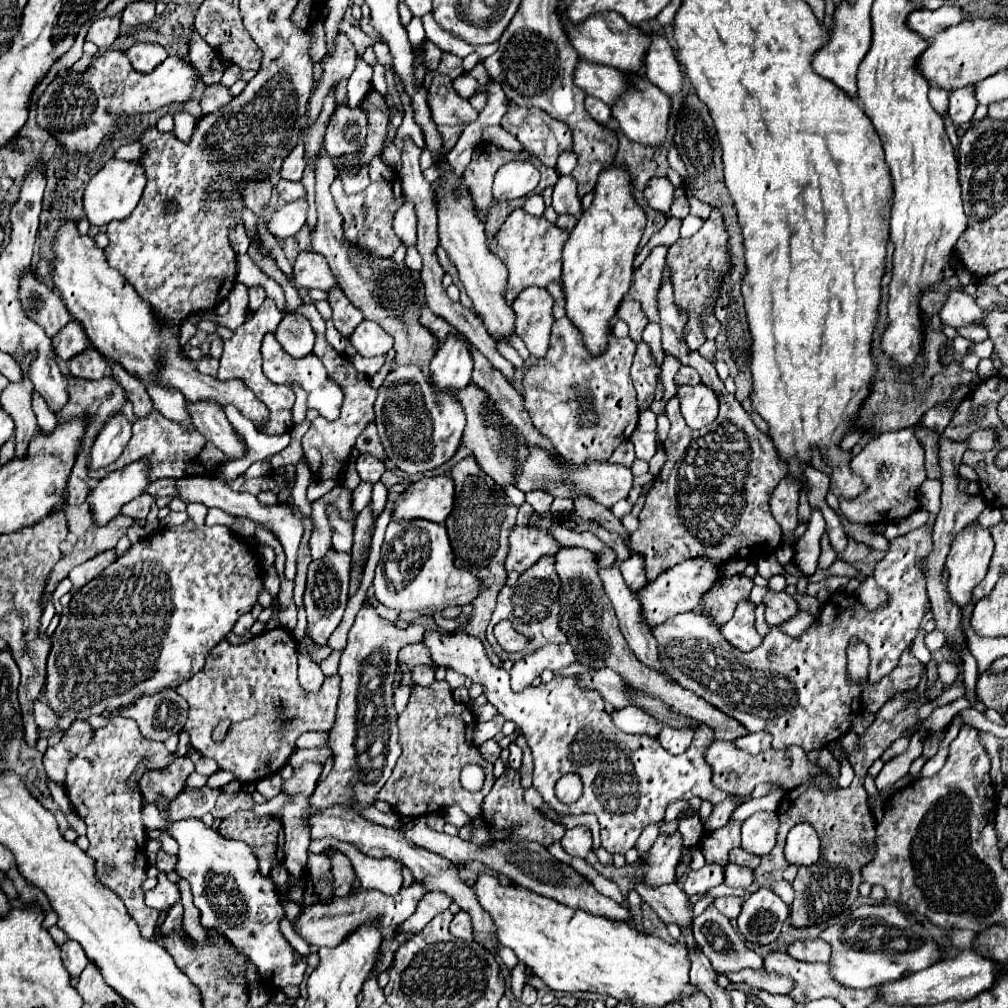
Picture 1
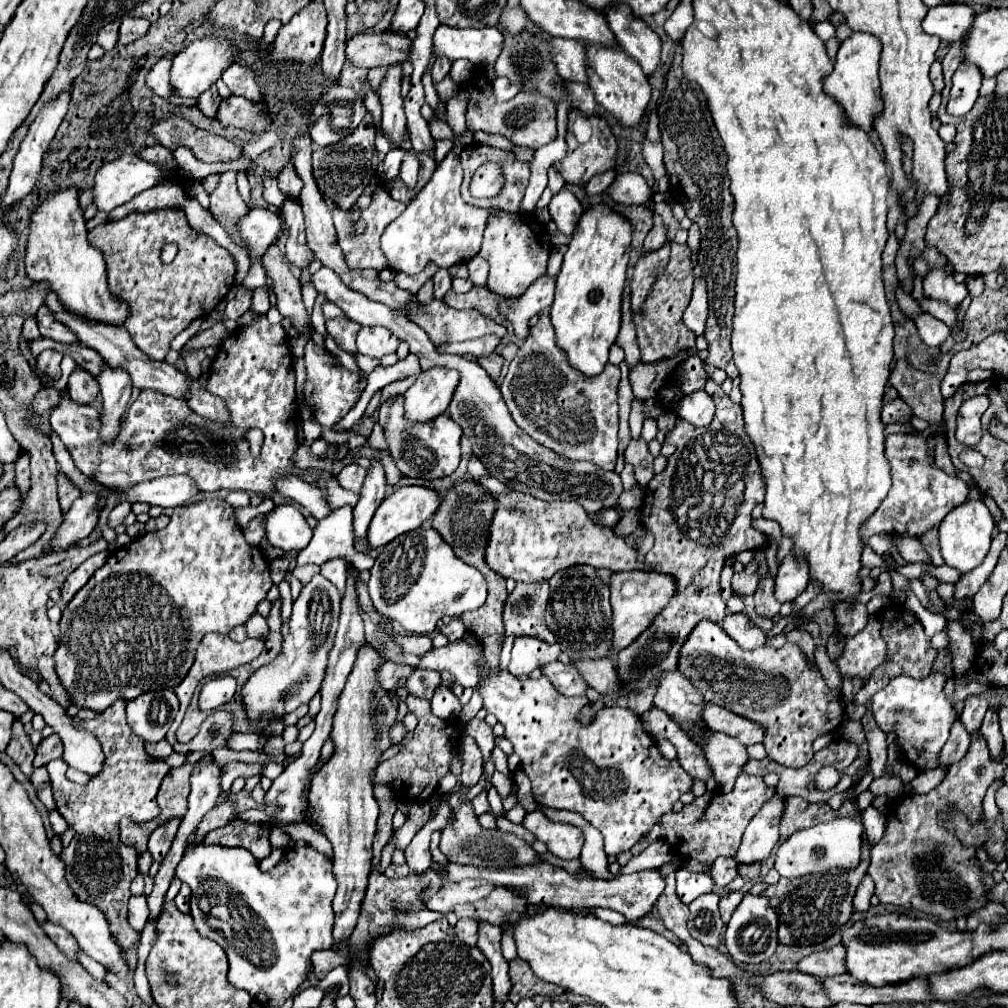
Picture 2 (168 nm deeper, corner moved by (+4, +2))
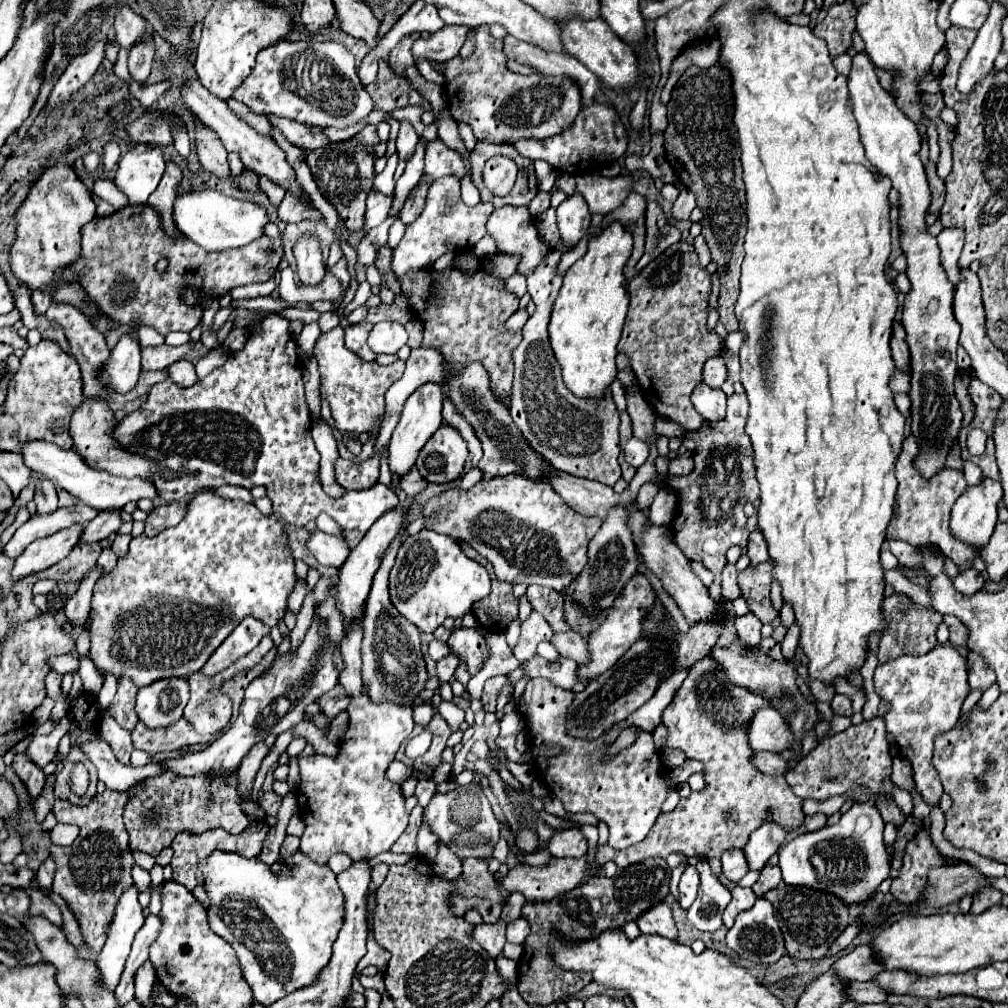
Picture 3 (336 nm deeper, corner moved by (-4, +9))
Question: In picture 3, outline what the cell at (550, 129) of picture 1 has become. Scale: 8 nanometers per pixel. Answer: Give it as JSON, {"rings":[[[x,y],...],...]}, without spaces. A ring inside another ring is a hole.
{"rings":[[[488,26],[476,28],[476,50],[468,60],[462,62],[460,58],[454,58],[454,60],[446,62],[446,70],[444,70],[446,98],[448,98],[448,108],[450,108],[456,122],[466,122],[474,130],[474,136],[480,142],[496,142],[496,144],[504,144],[504,142],[512,144],[514,140],[520,140],[520,138],[542,140],[542,138],[560,134],[562,130],[572,126],[572,124],[568,124],[568,120],[564,116],[562,104],[572,104],[572,110],[580,110],[580,90],[570,78],[518,76],[518,74],[512,74],[510,70],[506,70],[504,62],[506,62],[506,56],[502,52],[502,40],[492,38],[488,32]],[[528,90],[538,92],[538,94],[530,94],[530,96],[542,96],[540,92],[548,92],[548,96],[546,96],[546,100],[522,96]]]}

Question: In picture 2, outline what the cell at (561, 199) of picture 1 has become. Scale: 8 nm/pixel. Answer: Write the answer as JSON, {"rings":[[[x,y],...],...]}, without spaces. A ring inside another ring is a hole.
{"rings":[[[566,187],[552,197],[548,209],[558,231],[572,237],[558,273],[556,297],[550,307],[556,345],[576,371],[584,377],[596,377],[604,371],[608,351],[620,331],[620,301],[626,283],[632,227],[606,205],[592,205],[584,211],[582,203]]]}

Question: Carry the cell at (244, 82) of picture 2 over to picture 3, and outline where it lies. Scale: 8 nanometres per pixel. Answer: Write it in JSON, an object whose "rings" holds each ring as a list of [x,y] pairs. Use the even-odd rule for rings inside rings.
{"rings":[[[298,40],[298,42],[280,42],[272,48],[266,48],[258,54],[256,66],[252,74],[236,88],[234,98],[244,102],[254,114],[276,114],[286,116],[296,122],[308,124],[316,130],[334,126],[334,128],[350,128],[364,120],[374,110],[374,100],[360,84],[360,78],[354,68],[354,56],[338,42],[332,40]]]}

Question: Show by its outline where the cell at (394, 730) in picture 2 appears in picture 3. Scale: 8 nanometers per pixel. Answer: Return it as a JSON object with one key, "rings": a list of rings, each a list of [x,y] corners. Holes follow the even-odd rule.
{"rings":[[[352,622],[352,626],[346,628],[346,636],[340,642],[340,654],[344,660],[344,668],[340,672],[340,684],[346,688],[348,696],[352,696],[352,702],[348,706],[350,714],[350,726],[346,736],[340,742],[340,752],[336,760],[328,760],[328,756],[312,754],[308,758],[300,760],[300,786],[298,786],[298,810],[302,820],[306,822],[306,830],[300,838],[300,850],[308,854],[314,862],[326,864],[328,858],[336,852],[348,854],[352,860],[362,858],[374,858],[384,850],[390,850],[390,846],[400,838],[400,834],[408,826],[408,812],[404,810],[404,796],[398,784],[390,782],[384,772],[388,764],[394,760],[402,740],[410,736],[414,730],[414,718],[412,718],[412,706],[404,704],[372,704],[368,696],[362,692],[362,676],[360,676],[360,640],[362,640],[362,626],[360,622]]]}

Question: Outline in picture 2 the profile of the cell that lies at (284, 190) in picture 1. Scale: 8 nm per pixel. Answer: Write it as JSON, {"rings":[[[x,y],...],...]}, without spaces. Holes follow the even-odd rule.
{"rings":[[[296,199],[284,201],[282,207],[288,223],[288,241],[286,241],[286,259],[298,269],[306,269],[314,261],[314,253],[308,249],[306,231],[304,231],[304,215],[302,207]]]}

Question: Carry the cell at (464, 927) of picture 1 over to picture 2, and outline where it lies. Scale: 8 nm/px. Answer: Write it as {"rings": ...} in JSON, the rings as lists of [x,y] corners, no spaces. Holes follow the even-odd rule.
{"rings":[[[460,919],[460,921],[456,923],[454,931],[456,931],[456,935],[458,935],[466,945],[470,945],[470,947],[476,945],[476,941],[478,941],[478,923],[476,923],[476,921],[472,921],[472,919]]]}

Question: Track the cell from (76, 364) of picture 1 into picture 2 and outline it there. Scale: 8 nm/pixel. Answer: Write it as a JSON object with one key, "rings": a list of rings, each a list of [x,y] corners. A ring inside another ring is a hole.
{"rings":[[[78,367],[68,379],[68,393],[74,403],[90,405],[96,401],[96,395],[98,395],[96,379],[92,375],[88,375],[88,371],[80,371],[80,367]]]}

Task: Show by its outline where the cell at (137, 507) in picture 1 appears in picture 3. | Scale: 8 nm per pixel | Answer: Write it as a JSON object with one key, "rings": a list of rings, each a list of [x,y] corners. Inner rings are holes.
{"rings":[[[118,508],[100,512],[94,520],[90,520],[84,526],[84,534],[82,534],[80,542],[98,542],[98,540],[104,540],[110,534],[118,532],[118,528],[122,526],[122,516],[120,514],[122,514],[122,510],[118,510]]]}

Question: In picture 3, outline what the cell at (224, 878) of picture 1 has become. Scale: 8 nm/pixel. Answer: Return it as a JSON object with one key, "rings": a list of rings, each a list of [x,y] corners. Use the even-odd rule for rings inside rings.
{"rings":[[[300,850],[285,862],[280,873],[274,874],[258,858],[246,858],[238,852],[212,852],[212,856],[198,860],[198,870],[204,876],[204,888],[210,898],[210,928],[236,950],[244,980],[252,988],[254,1000],[264,1006],[316,980],[332,956],[332,944],[344,920],[344,896],[338,888],[336,874],[326,864],[308,860]]]}

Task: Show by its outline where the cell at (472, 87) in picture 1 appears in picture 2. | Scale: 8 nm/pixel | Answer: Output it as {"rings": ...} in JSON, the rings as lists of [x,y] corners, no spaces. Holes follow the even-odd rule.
{"rings":[[[446,75],[440,83],[434,83],[434,87],[436,87],[438,97],[440,97],[440,99],[444,99],[444,101],[448,101],[448,99],[458,91],[458,85],[452,81],[452,77],[450,77],[450,75]]]}

